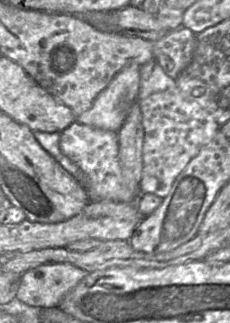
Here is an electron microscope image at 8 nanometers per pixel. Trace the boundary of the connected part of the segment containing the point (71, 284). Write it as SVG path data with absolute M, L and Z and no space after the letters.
M70 263L43 264L22 274L16 298L29 306L59 307L63 298L88 274Z

